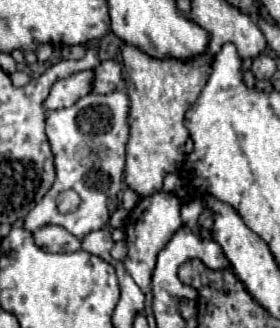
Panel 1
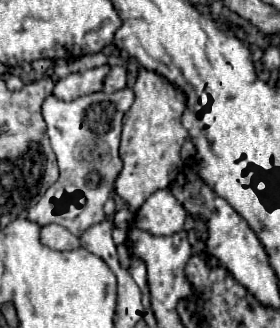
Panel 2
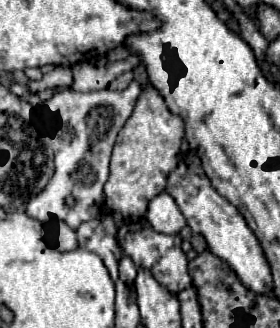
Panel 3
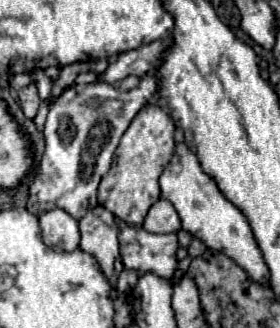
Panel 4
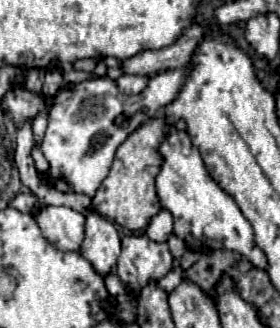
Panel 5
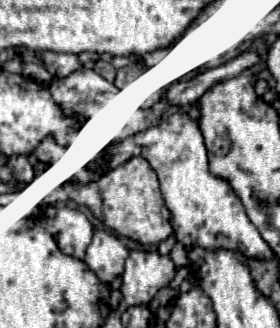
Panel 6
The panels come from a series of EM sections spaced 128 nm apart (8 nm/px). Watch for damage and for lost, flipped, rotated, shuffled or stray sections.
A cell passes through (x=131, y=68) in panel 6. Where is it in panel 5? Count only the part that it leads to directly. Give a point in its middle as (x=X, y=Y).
(x=127, y=85)

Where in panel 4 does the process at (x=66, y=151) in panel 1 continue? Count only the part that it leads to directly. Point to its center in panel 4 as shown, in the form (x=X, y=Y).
(x=83, y=130)

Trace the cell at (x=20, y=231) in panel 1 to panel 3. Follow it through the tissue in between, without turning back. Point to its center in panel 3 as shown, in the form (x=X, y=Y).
(x=62, y=302)

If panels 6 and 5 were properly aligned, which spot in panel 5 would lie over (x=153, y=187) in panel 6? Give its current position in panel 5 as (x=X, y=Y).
(x=145, y=180)

